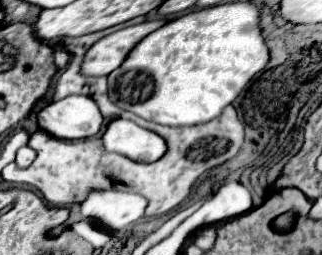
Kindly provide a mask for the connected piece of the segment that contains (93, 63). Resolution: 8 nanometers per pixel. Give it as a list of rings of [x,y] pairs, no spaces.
[[[167,19],[145,21],[141,25],[131,25],[131,27],[119,29],[107,37],[103,37],[101,41],[95,43],[95,47],[91,47],[87,51],[81,73],[83,75],[109,75],[111,71],[121,67],[121,63],[127,59],[127,53],[131,53],[131,49],[143,37],[157,31],[165,23],[167,23]]]

